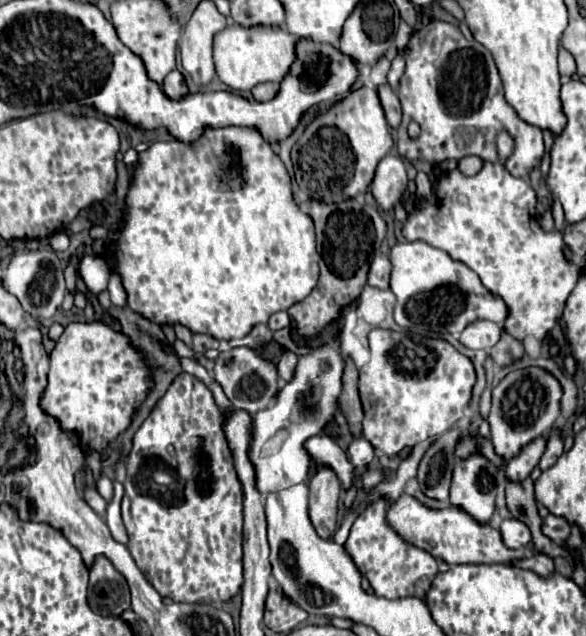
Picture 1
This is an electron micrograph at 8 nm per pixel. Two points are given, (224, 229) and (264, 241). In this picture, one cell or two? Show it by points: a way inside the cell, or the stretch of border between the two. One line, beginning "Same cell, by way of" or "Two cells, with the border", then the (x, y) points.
Same cell, by way of (238, 228), (249, 226), (262, 244)

